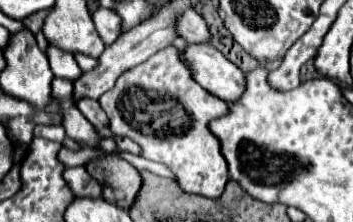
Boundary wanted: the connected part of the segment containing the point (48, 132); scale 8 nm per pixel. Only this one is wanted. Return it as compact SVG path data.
M37 125L33 137L43 137L43 139L49 139L49 141L61 143L65 139L65 129L61 125L53 125L53 127L49 127L49 125Z

